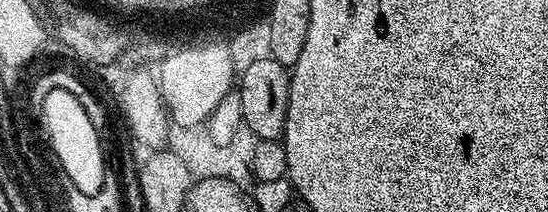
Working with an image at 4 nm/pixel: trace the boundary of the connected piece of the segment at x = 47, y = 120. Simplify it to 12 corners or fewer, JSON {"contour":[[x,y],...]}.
{"contour":[[65,89],[51,90],[41,123],[78,190],[106,179],[95,121]]}

